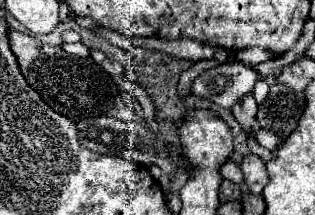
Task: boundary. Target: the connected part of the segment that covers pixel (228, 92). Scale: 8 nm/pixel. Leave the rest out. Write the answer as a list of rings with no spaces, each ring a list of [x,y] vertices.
[[[226,62],[206,70],[192,82],[192,92],[206,96],[222,108],[232,108],[236,100],[248,96],[262,76],[240,62]]]

